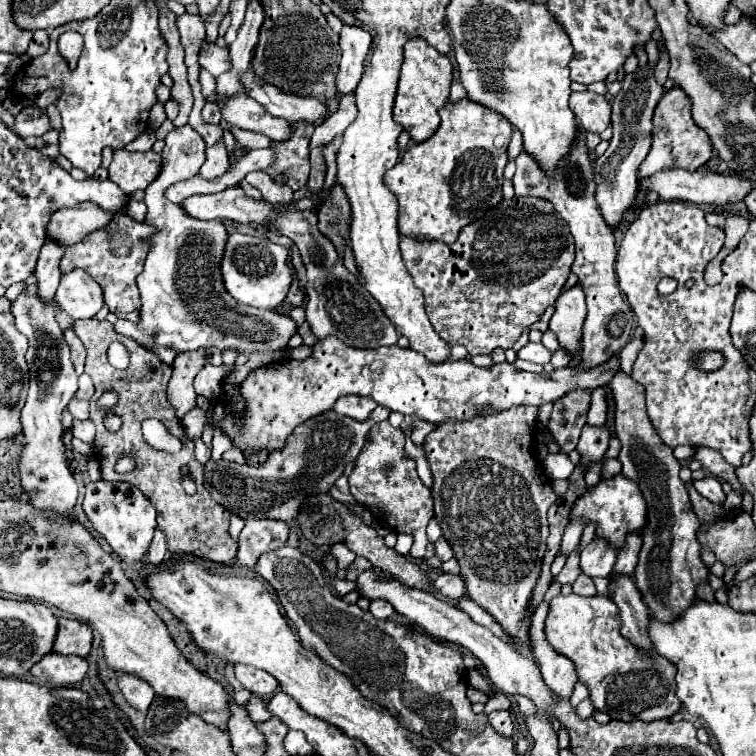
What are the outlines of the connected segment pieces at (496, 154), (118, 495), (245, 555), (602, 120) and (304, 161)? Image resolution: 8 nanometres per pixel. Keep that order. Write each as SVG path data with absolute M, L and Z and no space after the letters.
M467 98L455 104L447 102L439 116L439 130L429 140L411 146L383 182L399 202L401 236L453 244L459 230L477 218L475 210L501 202L503 168L513 128L497 112Z
M107 480L89 482L83 500L83 510L91 520L93 528L107 540L107 544L121 558L127 558L127 562L145 562L145 554L151 544L157 522L151 500L141 496L141 492L135 486L125 482L107 482Z
M245 520L245 528L239 536L239 550L235 564L243 564L253 570L261 552L271 552L283 546L289 538L289 524L277 520Z
M589 90L573 92L571 100L569 100L569 108L577 116L577 122L579 122L581 130L585 130L585 132L601 134L607 128L607 124L611 122L609 102L603 96L589 92Z
M305 122L293 124L295 132L285 142L273 142L271 146L277 150L277 160L265 172L275 178L279 172L287 176L287 186L299 190L305 186L309 176L309 140L313 134L313 126Z

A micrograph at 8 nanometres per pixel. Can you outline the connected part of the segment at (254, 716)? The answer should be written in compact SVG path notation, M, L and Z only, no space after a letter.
M251 695L246 708L249 717L256 722L265 722L271 718L270 712L266 708L265 702L257 697L256 695Z

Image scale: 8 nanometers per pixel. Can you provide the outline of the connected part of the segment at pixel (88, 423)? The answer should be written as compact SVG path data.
M89 419L85 421L73 420L73 436L83 442L93 442L95 438L95 424Z

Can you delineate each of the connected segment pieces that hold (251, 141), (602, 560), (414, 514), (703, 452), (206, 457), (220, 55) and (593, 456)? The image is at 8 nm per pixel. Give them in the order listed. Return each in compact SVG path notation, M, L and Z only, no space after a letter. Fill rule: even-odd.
M221 122L221 128L229 128L229 130L233 132L235 140L237 140L239 144L243 144L245 148L249 148L249 150L253 150L253 148L269 148L269 144L273 142L271 138L267 138L267 136L263 136L263 134L253 134L253 132L247 132L247 130L233 128L233 126L229 126L227 122Z
M593 540L583 552L581 552L581 570L587 576L609 576L615 564L617 552L607 546L603 540Z
M389 422L375 424L367 434L363 452L355 460L355 468L349 476L349 486L351 486L351 496L359 504L367 506L375 516L381 516L383 522L387 522L387 526L395 528L393 532L405 532L415 536L411 546L411 556L421 560L435 554L433 542L429 542L425 534L427 522L433 518L433 498L431 490L417 476L415 462L405 458L403 446L405 446L405 436L401 428L393 428ZM385 464L393 464L391 474L383 474Z
M699 446L697 452L695 452L695 458L703 464L703 468L715 476L715 478L721 478L725 482L731 482L731 486L739 492L743 492L737 476L735 476L735 468L731 464L725 462L725 458L721 456L721 452L713 452L711 448L705 448L705 446Z
M201 438L194 440L194 446L195 458L205 465L211 458L211 449L204 444Z
M203 44L199 60L201 60L201 68L207 70L209 74L213 74L215 78L231 68L229 50L227 48L219 48L217 44Z
M585 426L583 432L581 432L581 438L579 438L579 444L577 444L577 450L581 452L583 456L583 462L581 466L587 470L589 462L593 460L601 460L607 446L609 446L609 428L593 428L593 426Z

